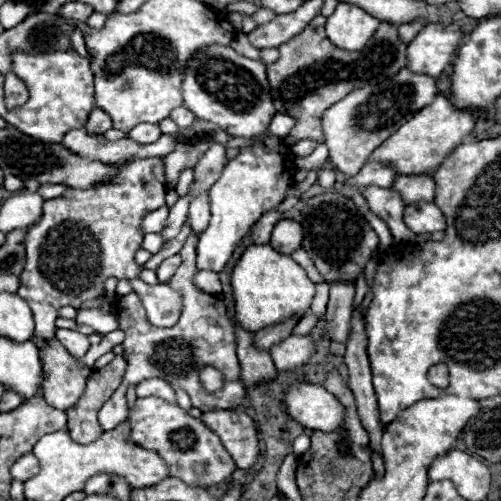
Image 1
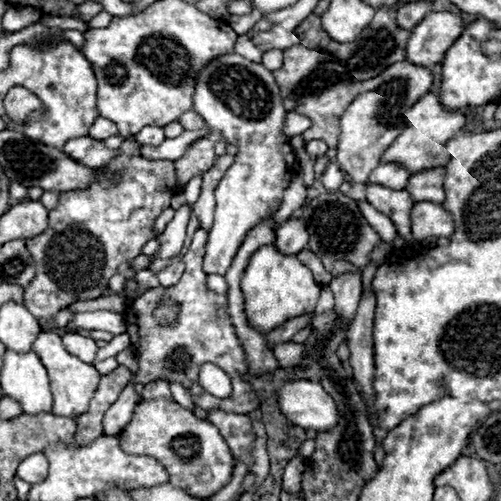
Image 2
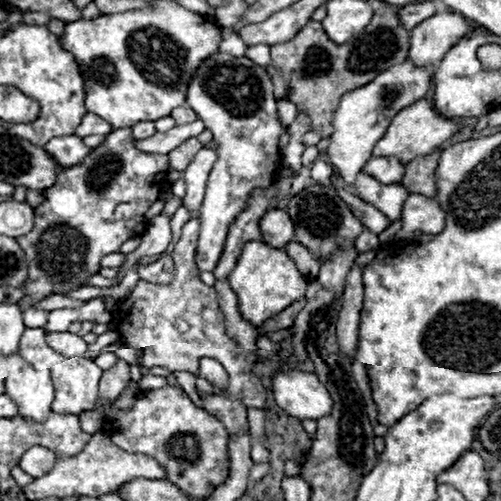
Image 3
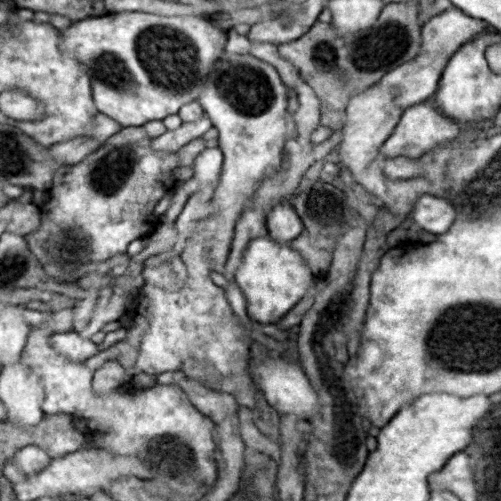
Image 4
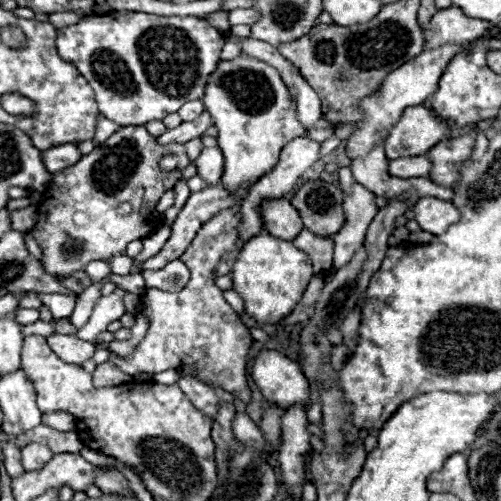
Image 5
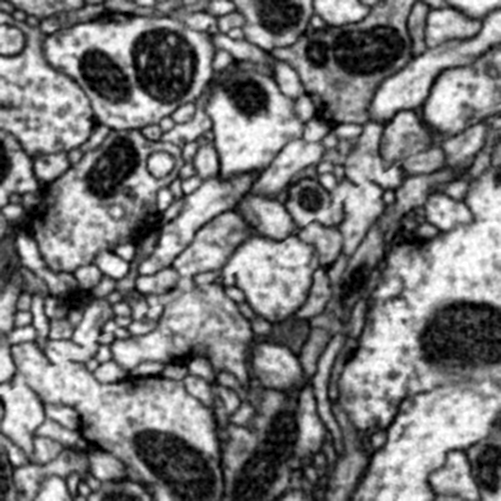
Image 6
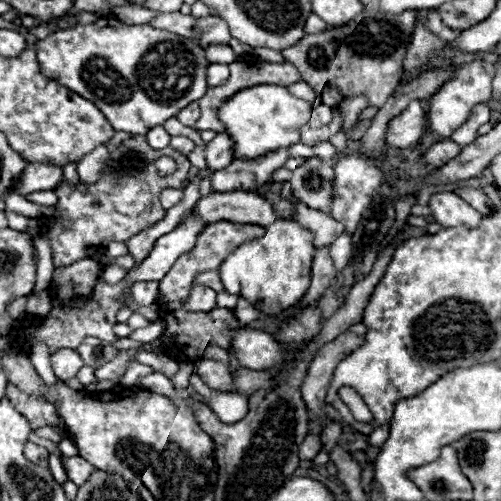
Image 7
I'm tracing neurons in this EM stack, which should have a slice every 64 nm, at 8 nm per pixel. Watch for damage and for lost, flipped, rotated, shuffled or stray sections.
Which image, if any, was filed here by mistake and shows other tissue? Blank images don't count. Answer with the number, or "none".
none

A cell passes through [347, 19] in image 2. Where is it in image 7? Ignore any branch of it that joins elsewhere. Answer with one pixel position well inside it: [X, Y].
[336, 1]

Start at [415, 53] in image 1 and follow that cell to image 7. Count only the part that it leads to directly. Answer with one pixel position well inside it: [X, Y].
[461, 15]

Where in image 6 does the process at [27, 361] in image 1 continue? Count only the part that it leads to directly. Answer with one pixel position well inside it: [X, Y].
[24, 412]

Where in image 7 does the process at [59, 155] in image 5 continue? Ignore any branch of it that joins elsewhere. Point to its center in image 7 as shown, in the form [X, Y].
[36, 177]

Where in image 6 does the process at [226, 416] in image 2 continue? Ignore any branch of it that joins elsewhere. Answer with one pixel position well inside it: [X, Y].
[196, 386]

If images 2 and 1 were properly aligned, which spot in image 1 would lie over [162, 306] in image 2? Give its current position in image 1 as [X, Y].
[157, 301]

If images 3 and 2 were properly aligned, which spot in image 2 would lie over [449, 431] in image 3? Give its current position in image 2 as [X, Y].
[447, 436]

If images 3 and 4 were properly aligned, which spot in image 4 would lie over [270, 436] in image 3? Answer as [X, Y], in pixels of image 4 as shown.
[263, 436]

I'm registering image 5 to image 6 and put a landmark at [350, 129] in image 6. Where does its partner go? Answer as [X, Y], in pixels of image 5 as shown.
[356, 125]

